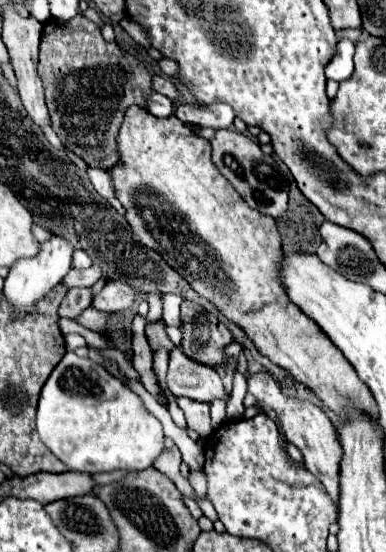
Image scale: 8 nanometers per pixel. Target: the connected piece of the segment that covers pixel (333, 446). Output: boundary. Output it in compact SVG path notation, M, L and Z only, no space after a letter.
M267 372L253 374L249 378L249 382L247 382L247 390L251 394L255 394L261 404L271 406L279 414L279 420L283 424L283 432L285 432L287 440L293 442L303 454L305 468L321 480L321 484L325 486L327 494L337 504L339 502L339 462L341 462L343 450L341 450L341 444L339 444L339 438L337 438L337 430L331 424L331 420L325 416L325 412L321 408L317 408L315 404L311 404L311 402L291 400L291 398L283 396L283 392L279 390L277 382Z

